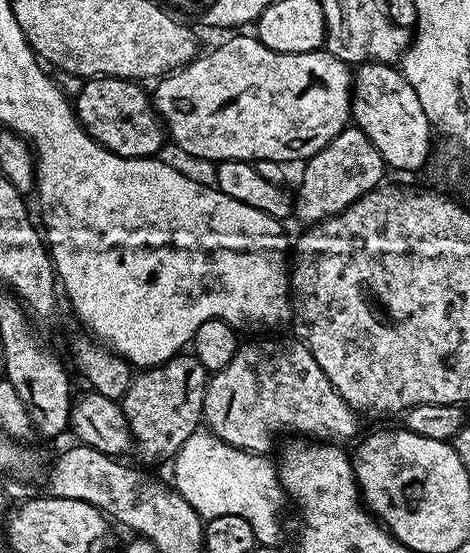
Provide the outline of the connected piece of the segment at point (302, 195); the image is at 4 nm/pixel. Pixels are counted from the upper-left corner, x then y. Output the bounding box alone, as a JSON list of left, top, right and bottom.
[293,125,388,227]

